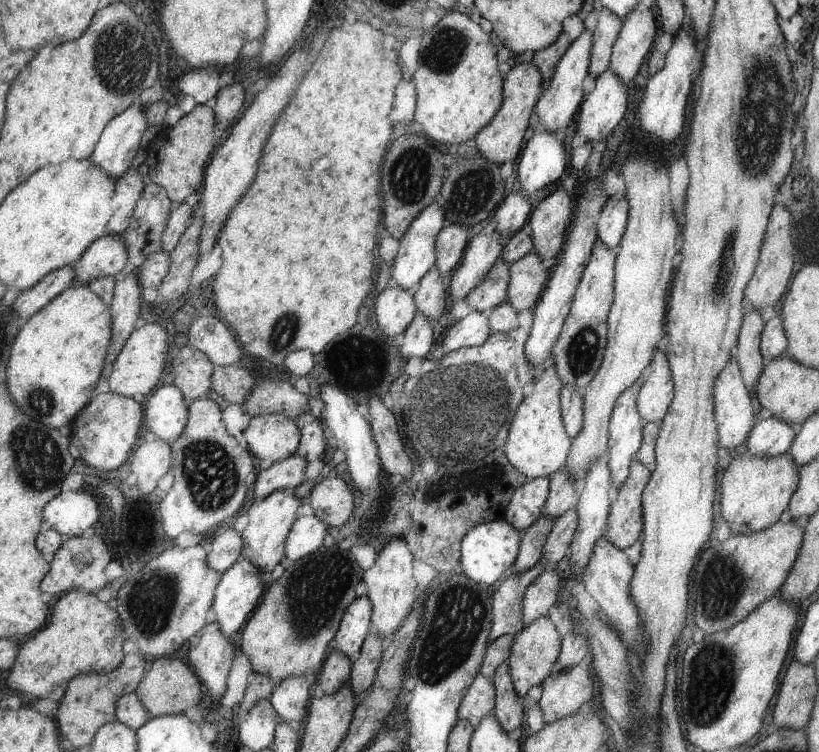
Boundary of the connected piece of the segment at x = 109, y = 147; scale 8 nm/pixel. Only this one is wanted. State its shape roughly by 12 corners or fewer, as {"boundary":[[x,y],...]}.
{"boundary":[[141,103],[106,125],[89,158],[117,180],[140,148]]}

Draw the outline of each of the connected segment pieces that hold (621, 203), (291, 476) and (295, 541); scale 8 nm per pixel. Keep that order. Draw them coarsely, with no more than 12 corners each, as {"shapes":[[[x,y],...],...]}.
{"shapes":[[[609,196],[597,222],[600,240],[617,252],[629,224],[629,200]],[[294,454],[262,469],[254,494],[266,498],[304,482],[308,462]],[[316,515],[297,518],[286,541],[293,563],[322,546],[326,526]]]}

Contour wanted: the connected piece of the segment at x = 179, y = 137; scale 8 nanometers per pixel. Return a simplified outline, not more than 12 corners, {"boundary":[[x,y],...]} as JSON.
{"boundary":[[206,104],[170,127],[148,180],[174,205],[202,188],[216,148]]}

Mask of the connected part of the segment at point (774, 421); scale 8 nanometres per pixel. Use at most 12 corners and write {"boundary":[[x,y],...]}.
{"boundary":[[779,418],[758,422],[749,436],[752,456],[780,456],[797,427]]}

